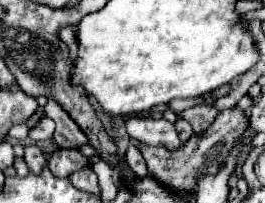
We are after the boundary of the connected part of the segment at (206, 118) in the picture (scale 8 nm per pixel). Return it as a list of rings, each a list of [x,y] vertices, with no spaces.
[[[199,104],[199,106],[195,106],[195,108],[183,110],[179,116],[191,122],[195,134],[201,134],[201,132],[207,130],[209,124],[213,122],[213,118],[217,116],[217,110],[213,110],[213,106],[209,106],[209,104]]]

